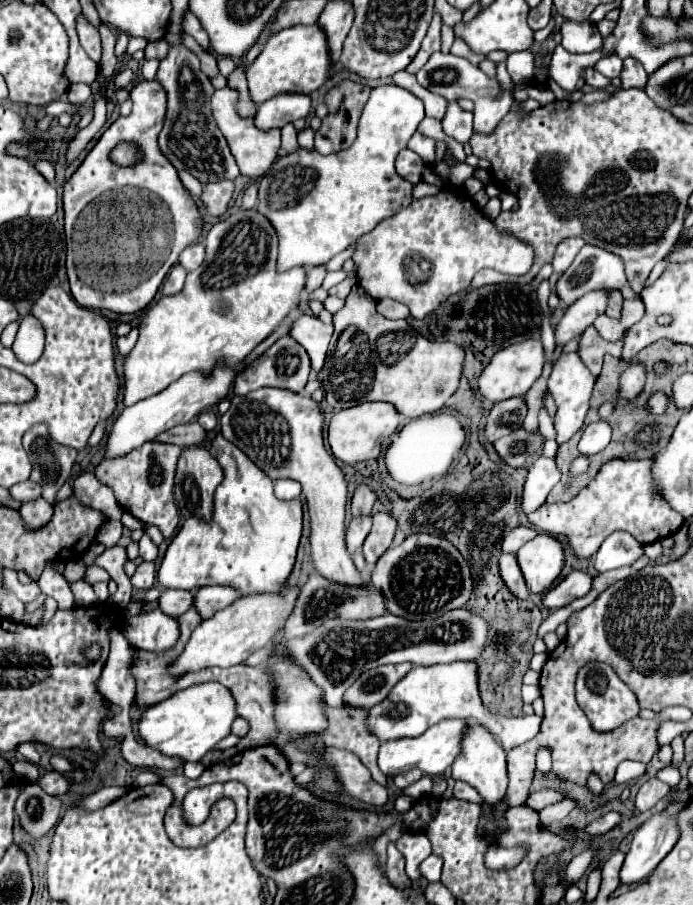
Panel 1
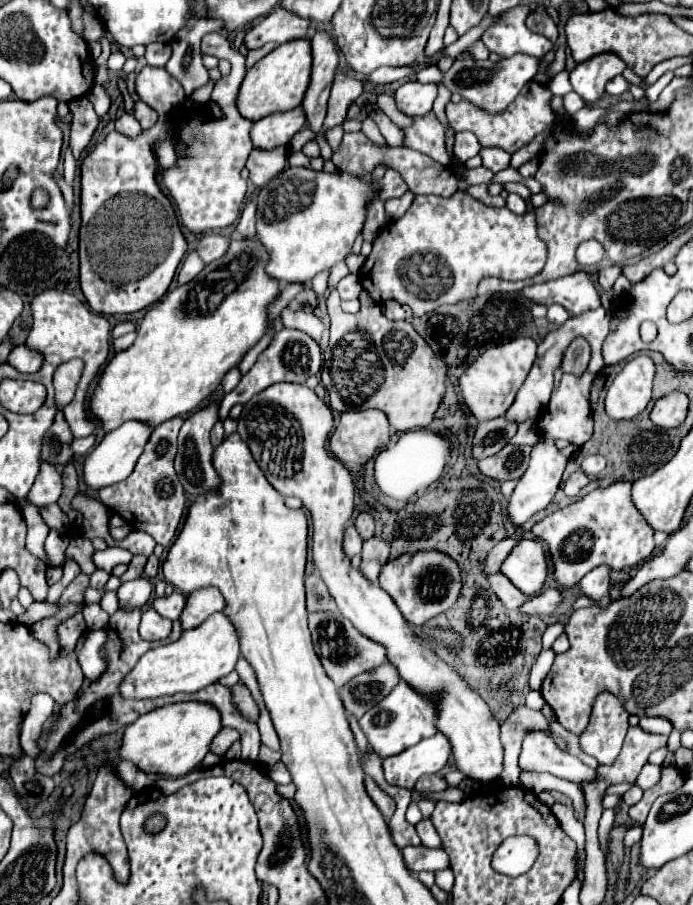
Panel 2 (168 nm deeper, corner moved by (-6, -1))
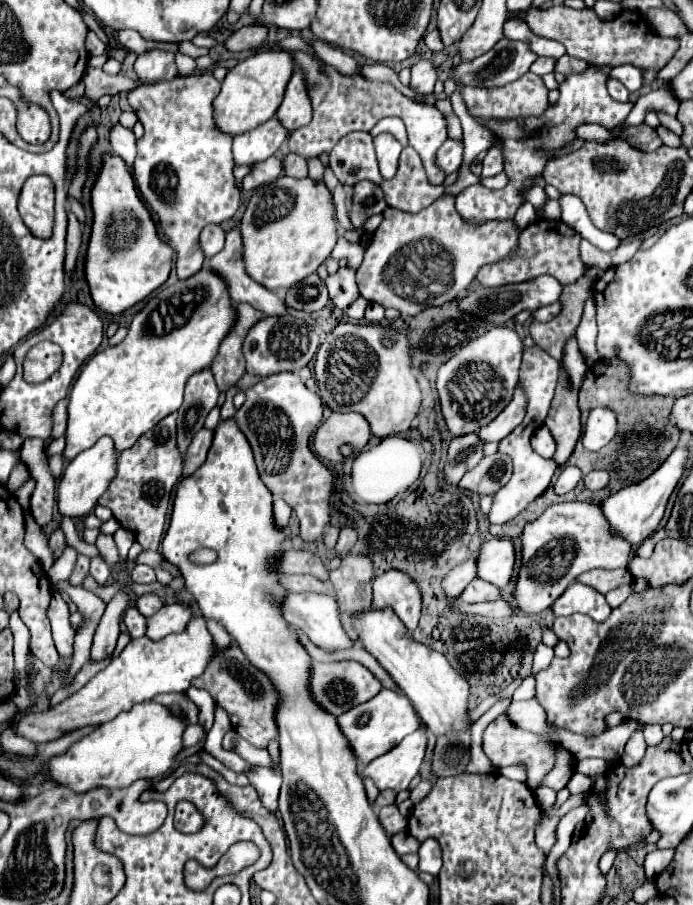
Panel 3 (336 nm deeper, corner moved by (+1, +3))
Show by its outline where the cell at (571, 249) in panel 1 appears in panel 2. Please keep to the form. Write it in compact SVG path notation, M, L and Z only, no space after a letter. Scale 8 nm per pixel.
M583 241L583 243L577 247L575 257L577 257L577 263L579 263L581 267L591 267L591 265L603 261L605 251L603 251L603 247L601 247L599 241Z

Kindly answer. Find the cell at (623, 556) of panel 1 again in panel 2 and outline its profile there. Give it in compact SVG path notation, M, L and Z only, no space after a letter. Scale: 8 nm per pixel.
M595 567L593 571L589 571L581 581L579 587L583 591L583 595L593 597L599 607L609 605L609 595L607 595L607 587L609 587L609 575L611 575L611 567Z

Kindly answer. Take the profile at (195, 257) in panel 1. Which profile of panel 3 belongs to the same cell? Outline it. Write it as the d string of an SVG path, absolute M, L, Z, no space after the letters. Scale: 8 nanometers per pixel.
M208 225L208 227L204 227L204 231L200 235L200 245L202 245L202 251L204 251L206 257L212 257L218 251L222 251L222 247L224 247L224 235L226 235L226 231L220 225Z

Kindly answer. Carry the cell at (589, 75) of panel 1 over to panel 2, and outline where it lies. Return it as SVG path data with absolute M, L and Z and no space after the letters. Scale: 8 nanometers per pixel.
M617 75L615 79L611 79L611 81L607 83L605 91L607 91L609 95L615 95L615 97L619 97L619 95L623 95L623 93L627 91L627 81L625 81L621 75Z

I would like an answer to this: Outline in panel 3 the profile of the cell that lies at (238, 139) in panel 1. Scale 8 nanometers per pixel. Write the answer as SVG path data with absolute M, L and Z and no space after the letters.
M270 157L270 159L254 165L252 173L244 177L242 189L252 191L252 189L258 189L262 185L274 183L280 177L280 173L282 173L282 161L278 157Z

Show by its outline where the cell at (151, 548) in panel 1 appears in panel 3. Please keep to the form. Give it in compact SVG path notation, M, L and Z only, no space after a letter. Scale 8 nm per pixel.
M136 565L136 567L132 569L130 577L132 577L136 583L154 583L154 581L156 581L154 569L148 567L148 565Z

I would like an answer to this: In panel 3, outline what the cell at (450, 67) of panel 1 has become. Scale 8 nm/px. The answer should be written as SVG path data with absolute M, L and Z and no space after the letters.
M504 37L486 55L460 63L450 73L456 75L464 85L502 87L522 77L536 59L538 55L530 51L528 43Z

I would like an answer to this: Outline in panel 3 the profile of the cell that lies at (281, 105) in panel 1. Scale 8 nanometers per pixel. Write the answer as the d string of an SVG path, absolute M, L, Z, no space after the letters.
M274 117L244 135L236 135L232 145L234 165L252 165L272 157L286 137L286 129Z

